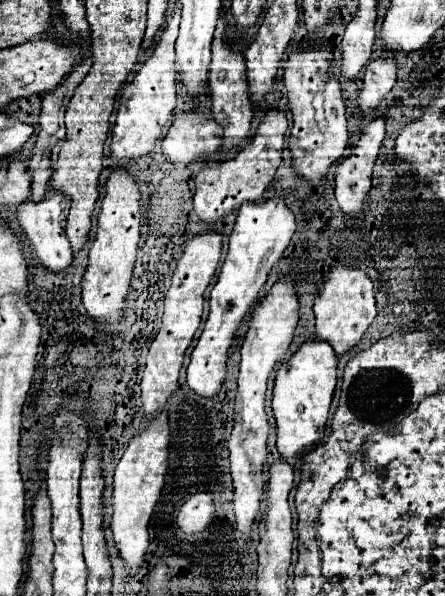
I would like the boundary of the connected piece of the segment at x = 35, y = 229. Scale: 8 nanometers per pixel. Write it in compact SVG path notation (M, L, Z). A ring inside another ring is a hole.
M46 193L44 201L34 203L22 203L16 211L18 223L24 229L24 239L30 243L32 253L42 261L42 265L50 271L50 273L62 273L72 265L72 253L70 253L70 243L66 241L66 217L68 217L68 209L70 209L70 201L66 201L66 197L62 197L60 193Z

